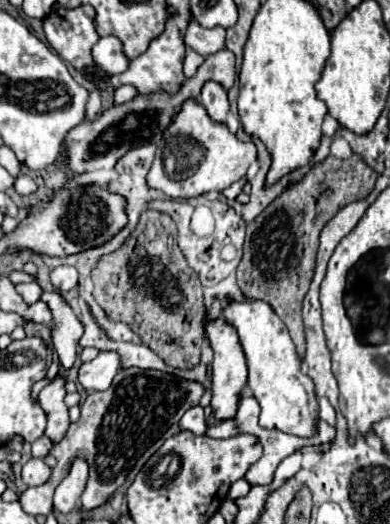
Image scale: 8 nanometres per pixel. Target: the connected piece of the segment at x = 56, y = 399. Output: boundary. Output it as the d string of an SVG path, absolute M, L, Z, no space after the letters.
M65 377L53 379L39 393L39 405L47 417L45 437L53 445L57 445L69 429L69 411L67 411L67 405L63 403L63 397L65 397Z

